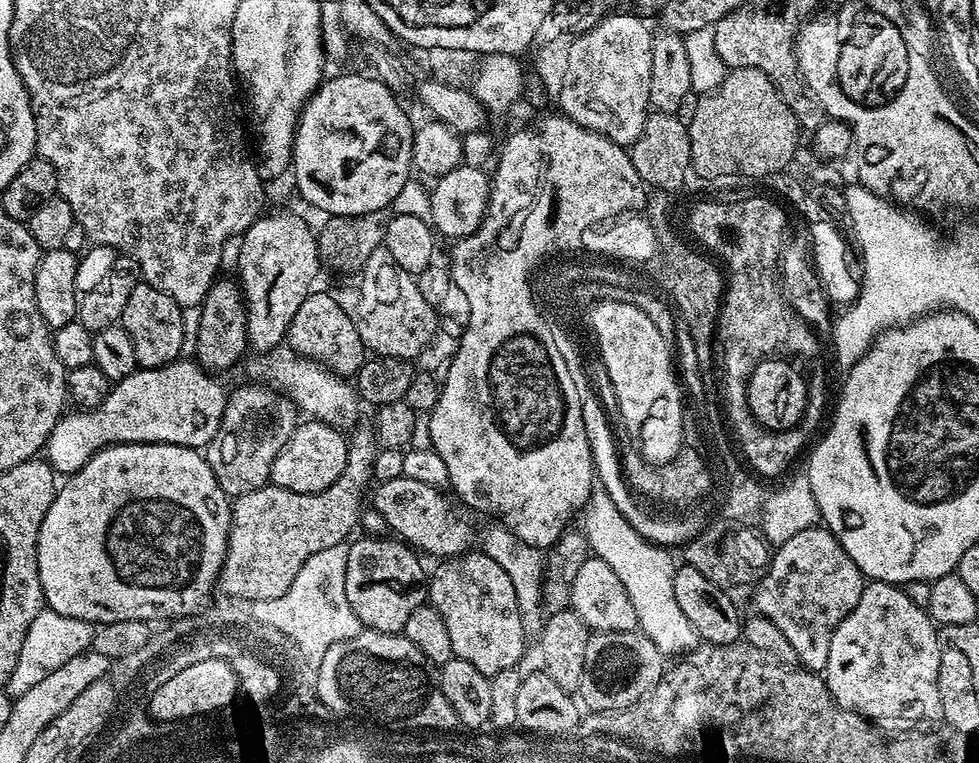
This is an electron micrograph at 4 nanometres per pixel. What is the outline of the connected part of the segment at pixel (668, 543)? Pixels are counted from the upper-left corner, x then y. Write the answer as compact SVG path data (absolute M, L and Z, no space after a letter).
M594 396L585 397L583 402L583 425L586 426L587 440L590 442L592 463L595 475L605 488L610 498L614 501L614 506L621 511L622 516L626 518L630 526L652 544L667 548L682 548L697 537L698 534L708 527L710 520L702 512L692 512L686 516L656 516L646 512L642 507L637 506L631 492L627 486L627 481L623 475L623 469L620 467L619 456L616 447L613 444L613 435L610 434L609 423L606 422L605 412L601 408L599 399Z

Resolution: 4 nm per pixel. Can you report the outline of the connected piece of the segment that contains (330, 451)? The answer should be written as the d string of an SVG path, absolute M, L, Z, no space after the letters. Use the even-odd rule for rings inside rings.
M305 419L297 423L290 442L280 451L278 458L274 458L271 483L279 488L301 494L321 492L331 486L342 474L346 466L347 453L348 441L345 433L339 432L337 428L331 428L321 420Z

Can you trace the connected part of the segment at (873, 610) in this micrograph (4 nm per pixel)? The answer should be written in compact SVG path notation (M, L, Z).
M868 582L864 585L862 598L858 598L858 606L850 610L850 614L836 627L830 638L830 658L826 658L826 666L822 669L822 677L828 686L828 693L837 701L841 709L847 709L857 717L869 716L872 720L888 720L891 716L900 716L903 712L913 712L916 716L932 716L940 712L940 691L938 690L938 670L940 669L940 643L936 637L938 628L925 609L918 607L904 593L903 587L895 584Z

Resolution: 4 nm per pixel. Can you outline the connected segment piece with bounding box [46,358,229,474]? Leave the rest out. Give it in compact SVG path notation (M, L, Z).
M192 358L174 360L161 368L140 368L134 374L115 381L102 406L62 415L48 439L46 459L57 473L71 474L109 444L177 444L183 448L203 449L214 438L229 398L226 388L224 392L223 386L216 380L219 379Z

